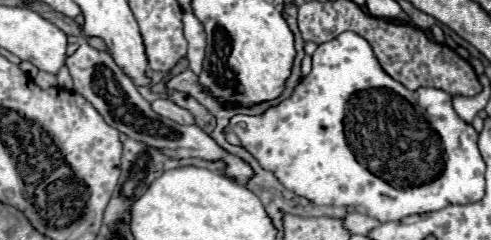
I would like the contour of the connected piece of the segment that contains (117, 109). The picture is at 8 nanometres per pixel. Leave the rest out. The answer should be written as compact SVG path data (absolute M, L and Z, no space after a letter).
M82 42L78 46L78 50L70 56L66 56L66 68L74 80L74 92L78 92L80 96L84 96L102 116L104 120L120 130L122 134L126 134L128 138L140 140L148 146L158 148L160 152L164 152L170 158L204 158L204 160L224 160L228 164L226 174L236 178L238 184L246 184L248 178L252 176L252 168L242 162L240 158L228 154L226 150L222 150L206 132L202 132L196 124L178 124L170 118L158 116L152 108L150 102L146 102L138 88L132 84L130 76L126 76L122 72L122 68L118 68L118 64L114 62L114 58L108 52L100 52L96 48L92 48L88 42Z

